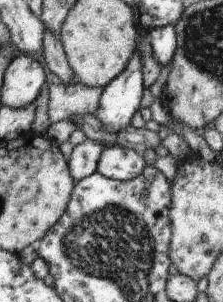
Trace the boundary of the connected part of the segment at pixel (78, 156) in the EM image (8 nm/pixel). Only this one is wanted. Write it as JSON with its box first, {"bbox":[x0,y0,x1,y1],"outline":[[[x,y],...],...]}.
{"bbox":[66,138,103,183],"outline":[[[87,138],[85,141],[73,146],[66,161],[73,183],[79,181],[79,179],[85,179],[85,177],[89,177],[95,172],[97,159],[99,159],[101,151],[103,151],[102,144]]]}

